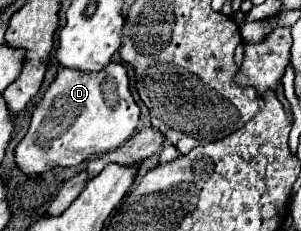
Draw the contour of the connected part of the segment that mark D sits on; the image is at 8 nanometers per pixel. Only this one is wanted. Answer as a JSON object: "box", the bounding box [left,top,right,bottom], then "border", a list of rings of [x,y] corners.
{"box":[16,61,140,173],"border":[[[118,61],[96,73],[60,69],[56,81],[36,105],[28,133],[16,147],[16,165],[24,173],[80,165],[90,155],[102,155],[126,143],[138,125],[138,117],[140,107],[130,93],[128,71]]]}

